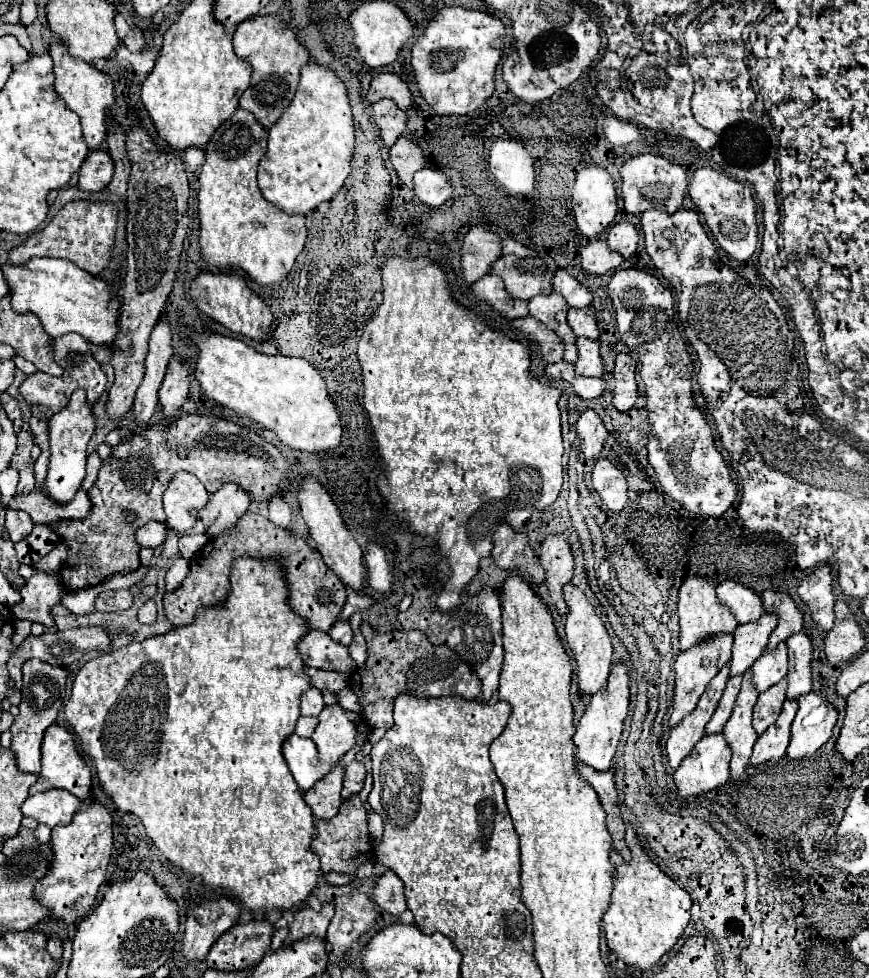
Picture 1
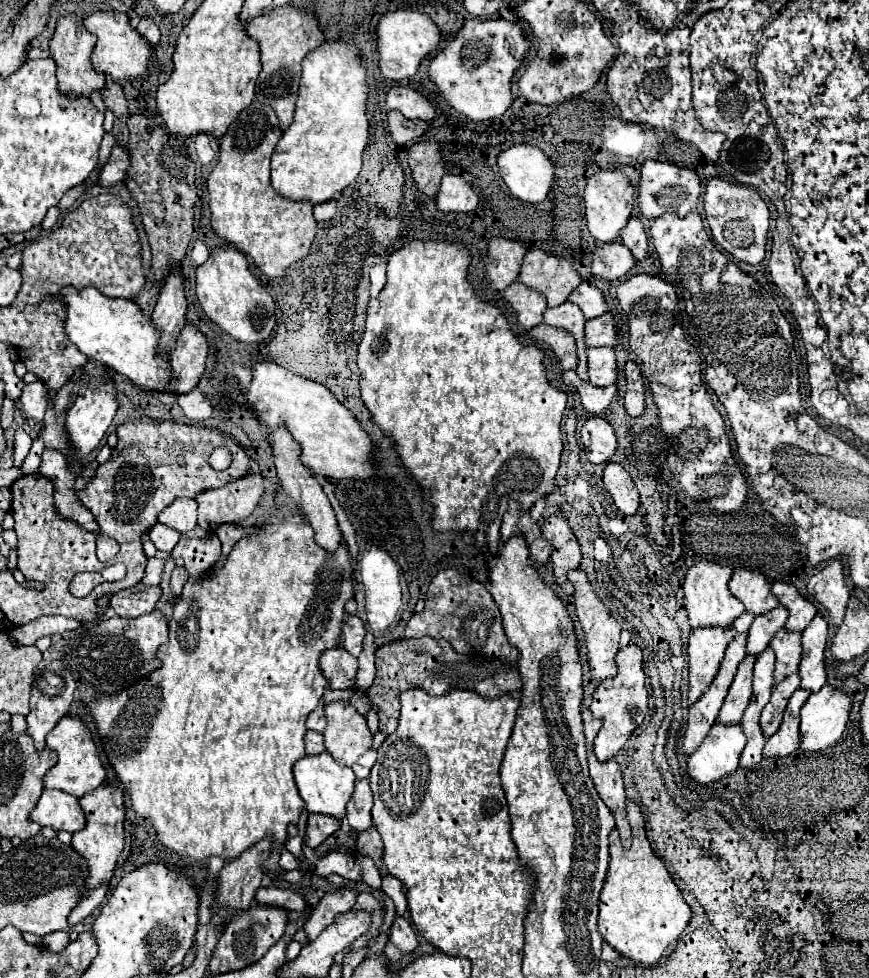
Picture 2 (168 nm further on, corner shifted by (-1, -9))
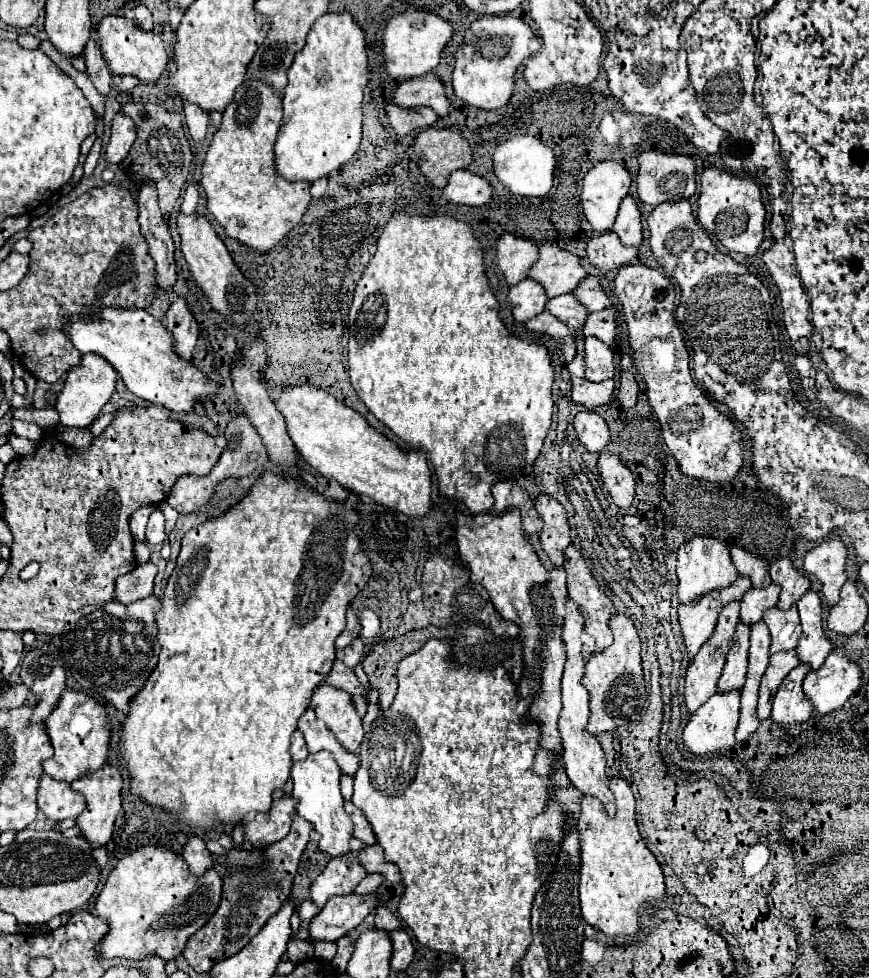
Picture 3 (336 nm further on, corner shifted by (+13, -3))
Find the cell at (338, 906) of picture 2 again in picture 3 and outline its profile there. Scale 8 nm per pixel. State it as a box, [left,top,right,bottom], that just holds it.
[309,851,367,909]

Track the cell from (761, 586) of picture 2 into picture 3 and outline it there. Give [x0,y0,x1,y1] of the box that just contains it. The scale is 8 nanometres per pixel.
[731,547,771,589]

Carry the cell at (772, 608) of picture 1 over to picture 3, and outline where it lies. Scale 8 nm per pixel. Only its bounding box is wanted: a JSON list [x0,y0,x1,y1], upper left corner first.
[769,557,809,611]

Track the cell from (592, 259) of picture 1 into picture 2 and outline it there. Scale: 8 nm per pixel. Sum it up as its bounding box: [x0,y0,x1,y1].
[591,241,637,281]

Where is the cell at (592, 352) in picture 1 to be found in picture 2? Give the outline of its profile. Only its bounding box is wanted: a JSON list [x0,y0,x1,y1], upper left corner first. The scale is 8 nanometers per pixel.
[587,347,617,387]

